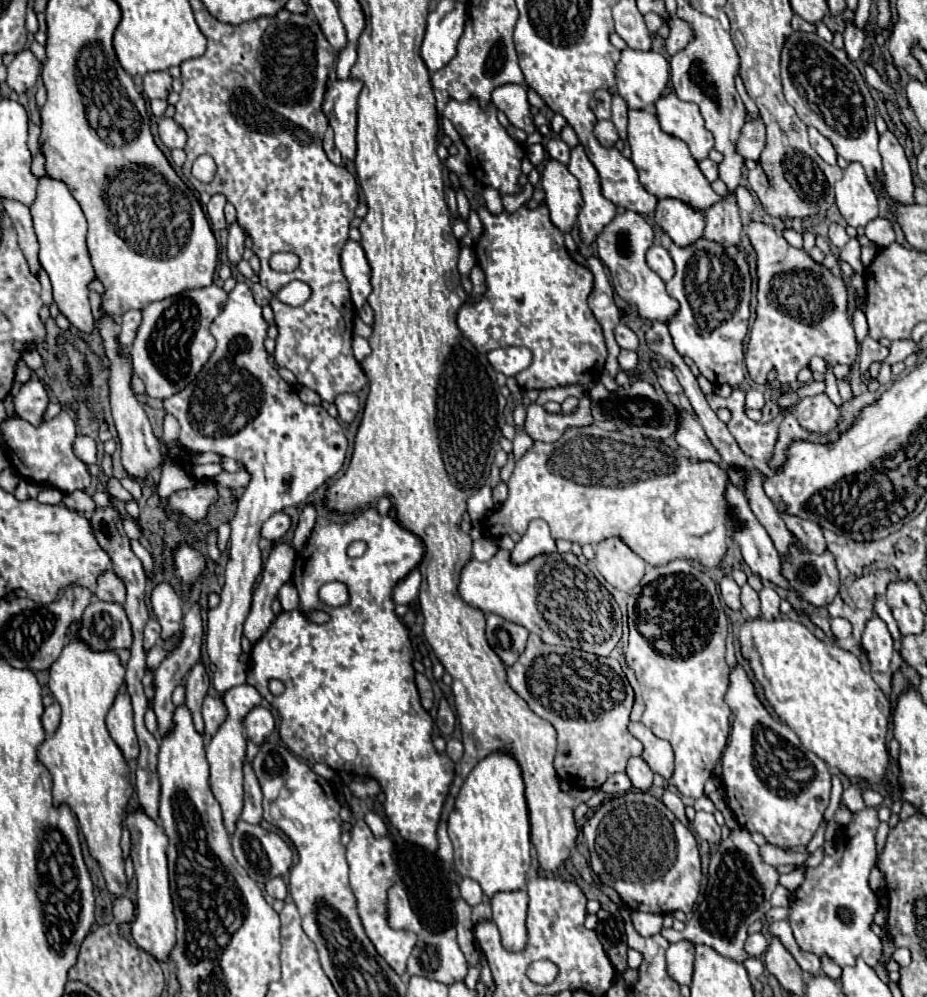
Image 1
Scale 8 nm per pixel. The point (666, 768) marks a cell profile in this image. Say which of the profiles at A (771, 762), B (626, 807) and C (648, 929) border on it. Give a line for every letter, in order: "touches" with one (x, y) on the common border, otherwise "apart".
A: apart
B: apart
C: apart

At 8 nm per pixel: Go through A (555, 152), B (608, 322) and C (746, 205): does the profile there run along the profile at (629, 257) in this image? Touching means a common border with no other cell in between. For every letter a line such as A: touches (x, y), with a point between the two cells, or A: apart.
A: apart
B: touches (606, 271)
C: apart

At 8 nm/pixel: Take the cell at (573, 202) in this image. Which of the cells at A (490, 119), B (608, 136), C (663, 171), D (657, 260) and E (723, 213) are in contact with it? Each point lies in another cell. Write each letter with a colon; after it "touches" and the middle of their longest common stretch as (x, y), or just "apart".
A: apart
B: apart
C: apart
D: apart
E: apart

